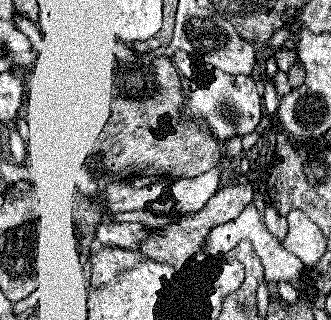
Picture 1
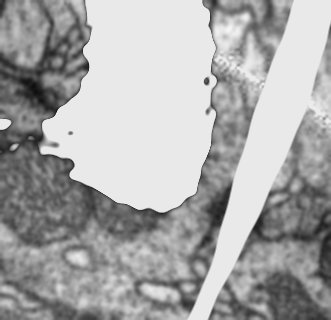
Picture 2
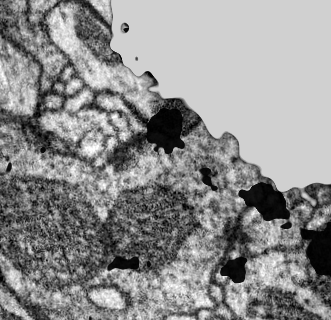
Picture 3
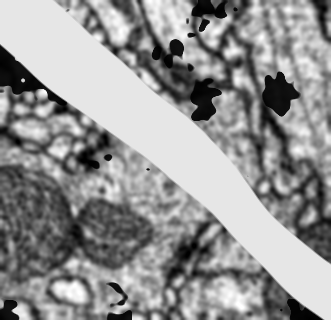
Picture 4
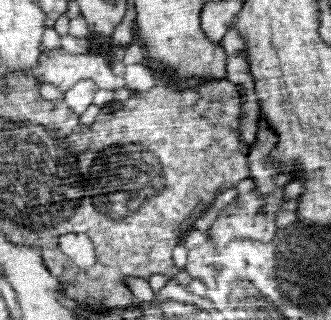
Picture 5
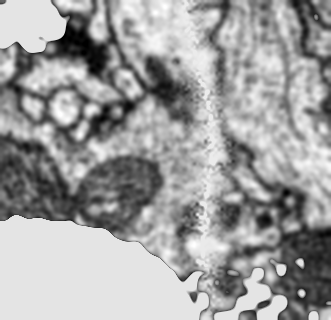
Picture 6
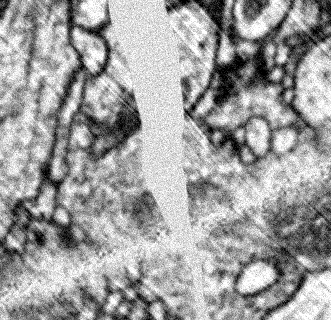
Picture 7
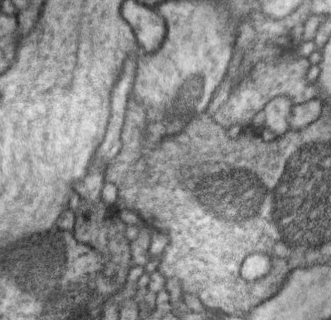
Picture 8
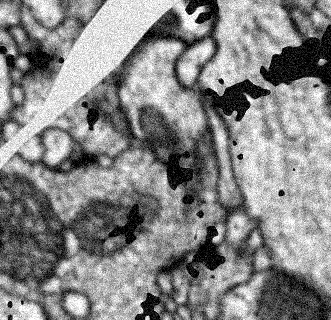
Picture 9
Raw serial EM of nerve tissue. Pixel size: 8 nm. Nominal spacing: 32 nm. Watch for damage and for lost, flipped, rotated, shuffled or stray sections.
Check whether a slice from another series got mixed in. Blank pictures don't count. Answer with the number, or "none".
1

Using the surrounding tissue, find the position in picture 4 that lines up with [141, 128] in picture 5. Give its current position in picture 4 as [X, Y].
[118, 190]

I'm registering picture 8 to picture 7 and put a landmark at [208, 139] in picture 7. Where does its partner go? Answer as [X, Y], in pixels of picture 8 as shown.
[227, 133]

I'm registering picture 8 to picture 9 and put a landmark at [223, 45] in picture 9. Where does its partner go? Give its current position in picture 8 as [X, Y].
[113, 7]

